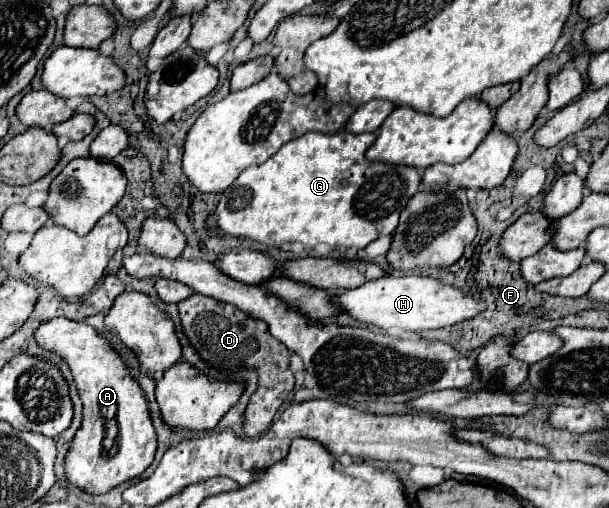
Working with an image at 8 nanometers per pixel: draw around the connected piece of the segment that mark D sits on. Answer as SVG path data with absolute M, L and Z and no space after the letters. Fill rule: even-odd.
M194 293L186 301L178 303L178 311L182 317L184 333L188 335L192 347L202 355L210 365L230 369L230 367L256 367L258 369L258 391L252 395L244 413L244 431L254 437L260 435L270 423L280 405L288 399L294 389L294 375L290 371L290 355L288 347L274 339L268 331L268 325L262 319L254 319L248 313L242 313L236 307L230 307L222 301L214 301L212 297Z

